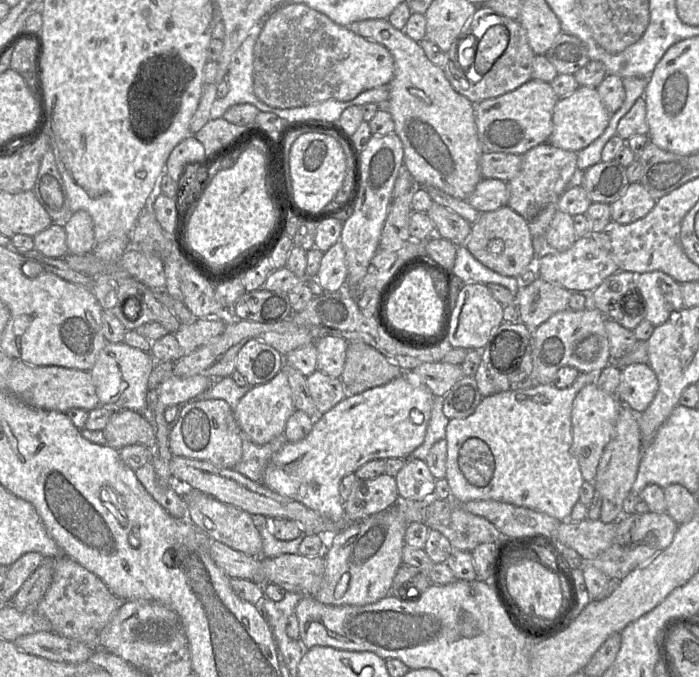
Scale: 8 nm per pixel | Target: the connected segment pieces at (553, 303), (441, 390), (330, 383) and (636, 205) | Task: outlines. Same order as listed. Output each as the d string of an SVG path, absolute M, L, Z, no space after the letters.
M540 277L528 285L520 285L516 295L520 321L531 330L536 329L555 313L568 309L572 293Z
M445 362L424 363L412 370L434 396L444 397L464 374L461 365Z
M318 370L306 377L306 383L319 414L329 411L346 397L340 378L332 378Z
M640 182L629 183L623 195L609 204L611 219L619 224L630 224L645 217L656 202Z

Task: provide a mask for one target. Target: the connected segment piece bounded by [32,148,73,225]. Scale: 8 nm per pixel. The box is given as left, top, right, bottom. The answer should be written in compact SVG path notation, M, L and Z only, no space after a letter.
M51 148L47 150L41 160L32 190L53 223L65 225L73 212L70 209L66 186L58 171Z

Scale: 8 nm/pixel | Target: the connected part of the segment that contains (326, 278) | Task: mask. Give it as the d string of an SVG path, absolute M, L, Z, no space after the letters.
M339 240L323 254L316 280L324 292L333 293L345 288L346 277L346 255Z

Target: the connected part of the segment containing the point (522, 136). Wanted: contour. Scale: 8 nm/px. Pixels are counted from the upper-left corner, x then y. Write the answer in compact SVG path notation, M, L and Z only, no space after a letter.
M530 79L517 89L496 98L474 103L478 136L484 152L523 155L549 140L553 130L553 110L559 100L550 83Z

